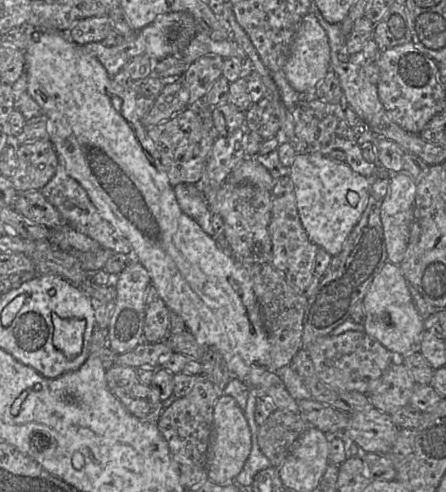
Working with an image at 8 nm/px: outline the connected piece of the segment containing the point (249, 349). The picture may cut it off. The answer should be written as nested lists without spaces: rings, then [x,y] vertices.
[[[36,28],[31,35],[30,44],[24,51],[24,56],[25,73],[28,79],[28,92],[41,107],[42,114],[47,116],[49,140],[53,144],[58,162],[63,164],[67,174],[84,188],[100,215],[131,244],[134,257],[147,270],[151,284],[157,289],[159,296],[165,302],[168,309],[183,319],[187,330],[201,346],[215,347],[222,354],[228,370],[232,374],[232,378],[237,378],[247,385],[247,376],[252,365],[267,367],[267,353],[269,351],[269,341],[263,325],[259,305],[253,291],[251,278],[243,265],[232,255],[231,251],[224,251],[214,237],[205,233],[198,223],[181,210],[174,189],[169,182],[168,175],[159,159],[158,151],[147,134],[147,128],[136,114],[137,92],[135,90],[127,90],[114,83],[104,66],[96,57],[86,51],[84,45],[73,42],[65,33],[58,30]]]

